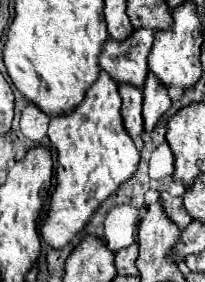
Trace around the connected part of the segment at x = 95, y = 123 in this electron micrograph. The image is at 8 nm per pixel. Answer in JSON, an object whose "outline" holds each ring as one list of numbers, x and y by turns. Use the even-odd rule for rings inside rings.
{"outline":[[100,72,98,80,90,86,84,102,76,110,66,116,50,118,48,138,58,150,58,168,50,212,42,224,42,238,54,250,68,246,72,238,86,228,90,218,96,214,96,208,138,170,140,152,122,126,120,106,118,84,114,84,106,72]]}

